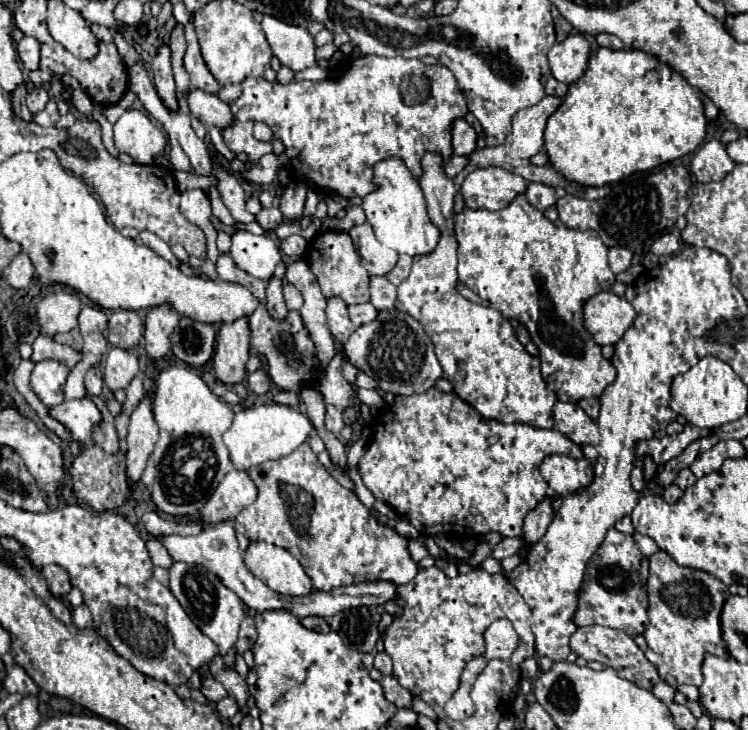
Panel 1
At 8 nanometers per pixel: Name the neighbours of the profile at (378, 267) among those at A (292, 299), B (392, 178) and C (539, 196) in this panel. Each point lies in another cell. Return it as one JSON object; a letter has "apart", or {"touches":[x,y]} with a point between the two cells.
{"A":"apart","B":{"touches":[379,240]},"C":"apart"}

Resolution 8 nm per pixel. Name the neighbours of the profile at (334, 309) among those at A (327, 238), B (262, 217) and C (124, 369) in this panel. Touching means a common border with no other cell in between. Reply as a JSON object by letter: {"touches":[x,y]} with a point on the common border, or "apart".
{"A":{"touches":[339,297]},"B":"apart","C":"apart"}

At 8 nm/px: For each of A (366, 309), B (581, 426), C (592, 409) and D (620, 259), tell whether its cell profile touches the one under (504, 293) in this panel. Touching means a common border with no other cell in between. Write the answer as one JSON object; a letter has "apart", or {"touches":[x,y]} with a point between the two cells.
{"A":"apart","B":{"touches":[568,401]},"C":{"touches":[587,397]},"D":{"touches":[609,264]}}

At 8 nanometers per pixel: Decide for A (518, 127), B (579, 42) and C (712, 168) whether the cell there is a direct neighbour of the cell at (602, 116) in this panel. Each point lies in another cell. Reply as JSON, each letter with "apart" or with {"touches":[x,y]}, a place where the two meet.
{"A":{"touches":[546,123]},"B":{"touches":[584,71]},"C":{"touches":[697,148]}}

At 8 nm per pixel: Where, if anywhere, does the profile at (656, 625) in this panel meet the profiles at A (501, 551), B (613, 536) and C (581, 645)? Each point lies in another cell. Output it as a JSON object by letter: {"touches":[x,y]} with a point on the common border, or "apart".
{"A":"apart","B":{"touches":[647,608]},"C":{"touches":[653,665]}}

